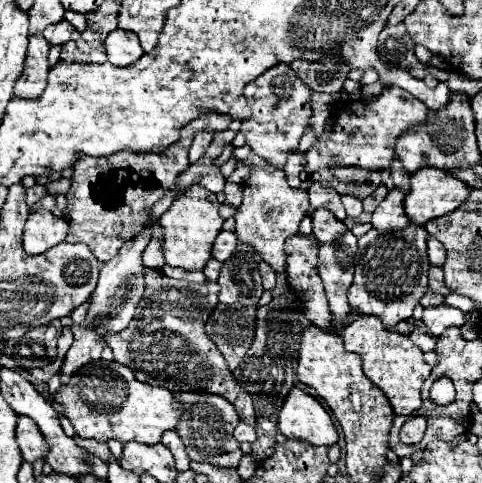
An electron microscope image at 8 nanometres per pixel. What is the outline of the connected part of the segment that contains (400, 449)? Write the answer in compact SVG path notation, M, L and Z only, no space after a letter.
M392 425L392 431L390 431L390 445L392 445L392 451L398 455L398 457L412 457L414 453L422 451L420 445L404 445L398 437L400 433L400 427L402 425Z

